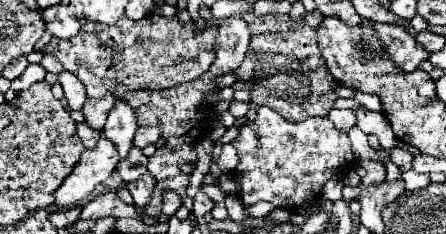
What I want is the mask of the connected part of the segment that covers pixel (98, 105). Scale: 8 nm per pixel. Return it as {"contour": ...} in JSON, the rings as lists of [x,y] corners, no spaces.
{"contour":[[[105,94],[103,98],[95,100],[95,98],[89,98],[85,104],[83,104],[83,114],[85,114],[85,120],[91,128],[97,128],[97,130],[103,130],[105,126],[105,118],[109,114],[109,110],[115,106],[115,96],[113,94]]]}

